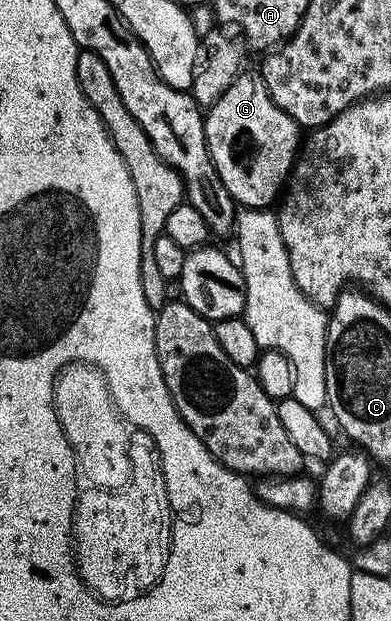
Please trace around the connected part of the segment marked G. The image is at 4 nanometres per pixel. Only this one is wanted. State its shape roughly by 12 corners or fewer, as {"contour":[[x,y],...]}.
{"contour":[[263,77],[208,108],[211,161],[233,202],[282,194],[303,139]]}

